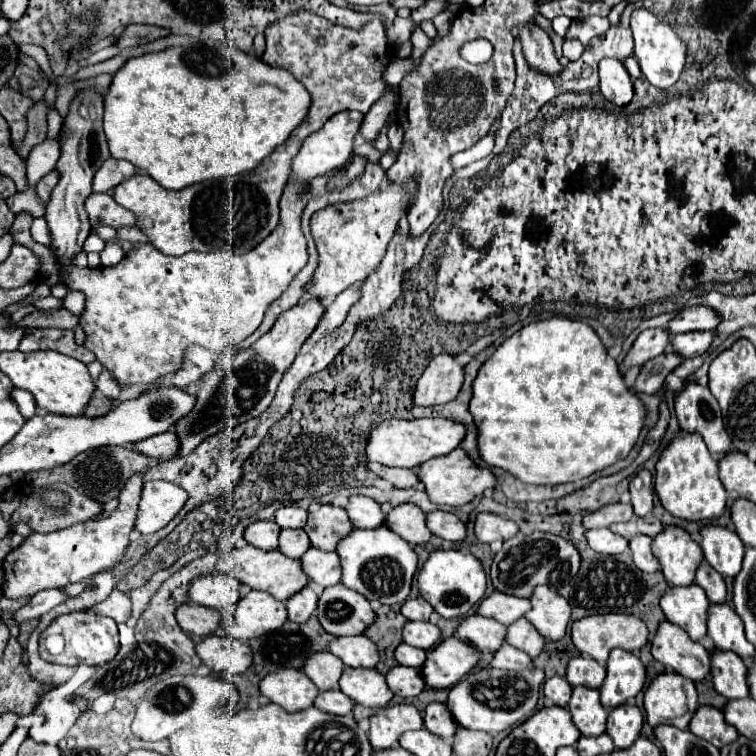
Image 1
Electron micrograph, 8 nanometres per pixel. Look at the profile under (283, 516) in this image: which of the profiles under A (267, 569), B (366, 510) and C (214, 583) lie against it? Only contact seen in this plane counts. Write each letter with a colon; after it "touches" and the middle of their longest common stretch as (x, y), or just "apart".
A: apart
B: apart
C: apart

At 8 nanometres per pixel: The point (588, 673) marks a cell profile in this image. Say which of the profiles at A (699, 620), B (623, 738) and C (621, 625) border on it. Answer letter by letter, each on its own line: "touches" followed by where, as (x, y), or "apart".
A: apart
B: apart
C: touches (591, 657)

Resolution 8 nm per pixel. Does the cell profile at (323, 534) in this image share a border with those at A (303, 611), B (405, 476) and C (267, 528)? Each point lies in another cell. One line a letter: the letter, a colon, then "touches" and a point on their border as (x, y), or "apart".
A: apart
B: apart
C: apart

